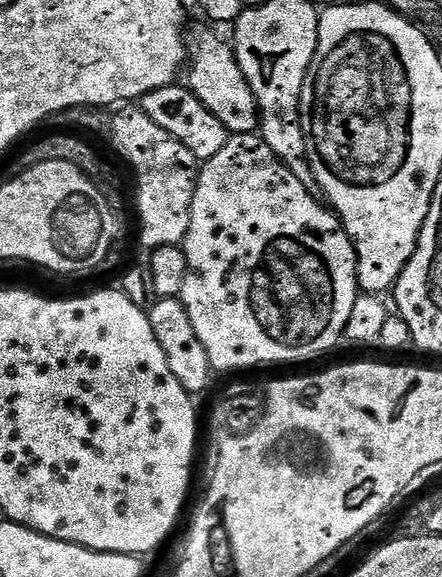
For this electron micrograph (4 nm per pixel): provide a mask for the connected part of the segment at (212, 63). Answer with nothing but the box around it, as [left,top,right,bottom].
[187,35,259,135]

